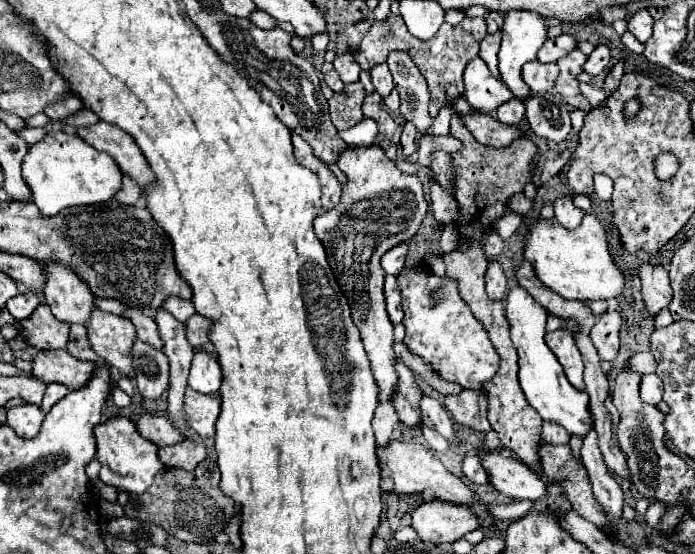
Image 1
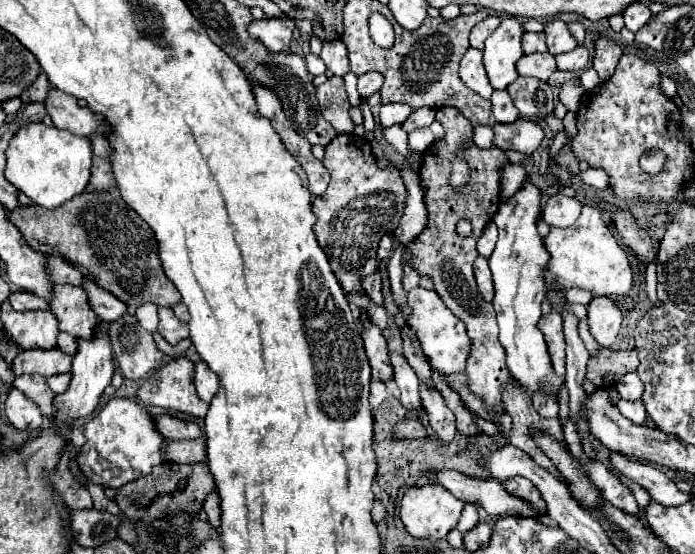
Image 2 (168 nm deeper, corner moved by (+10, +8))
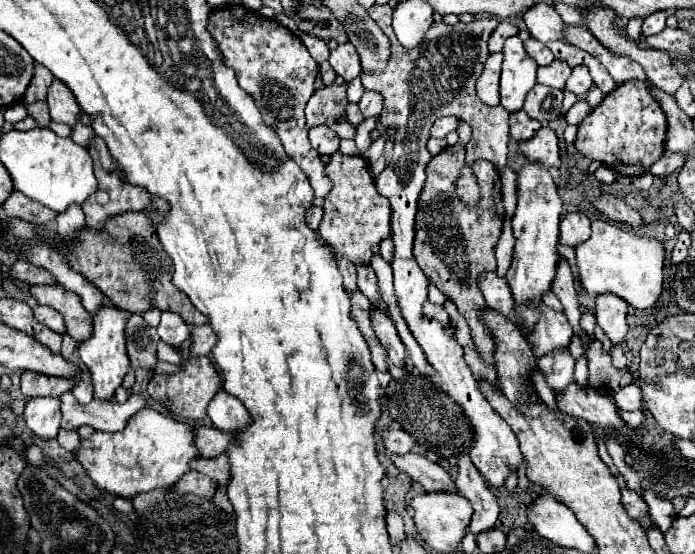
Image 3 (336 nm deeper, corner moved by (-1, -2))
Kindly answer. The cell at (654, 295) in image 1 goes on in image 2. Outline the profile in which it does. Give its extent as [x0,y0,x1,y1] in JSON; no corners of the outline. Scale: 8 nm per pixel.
[614,210,656,266]

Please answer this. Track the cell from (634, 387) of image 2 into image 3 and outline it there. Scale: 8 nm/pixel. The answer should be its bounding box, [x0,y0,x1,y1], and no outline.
[613,384,641,410]

